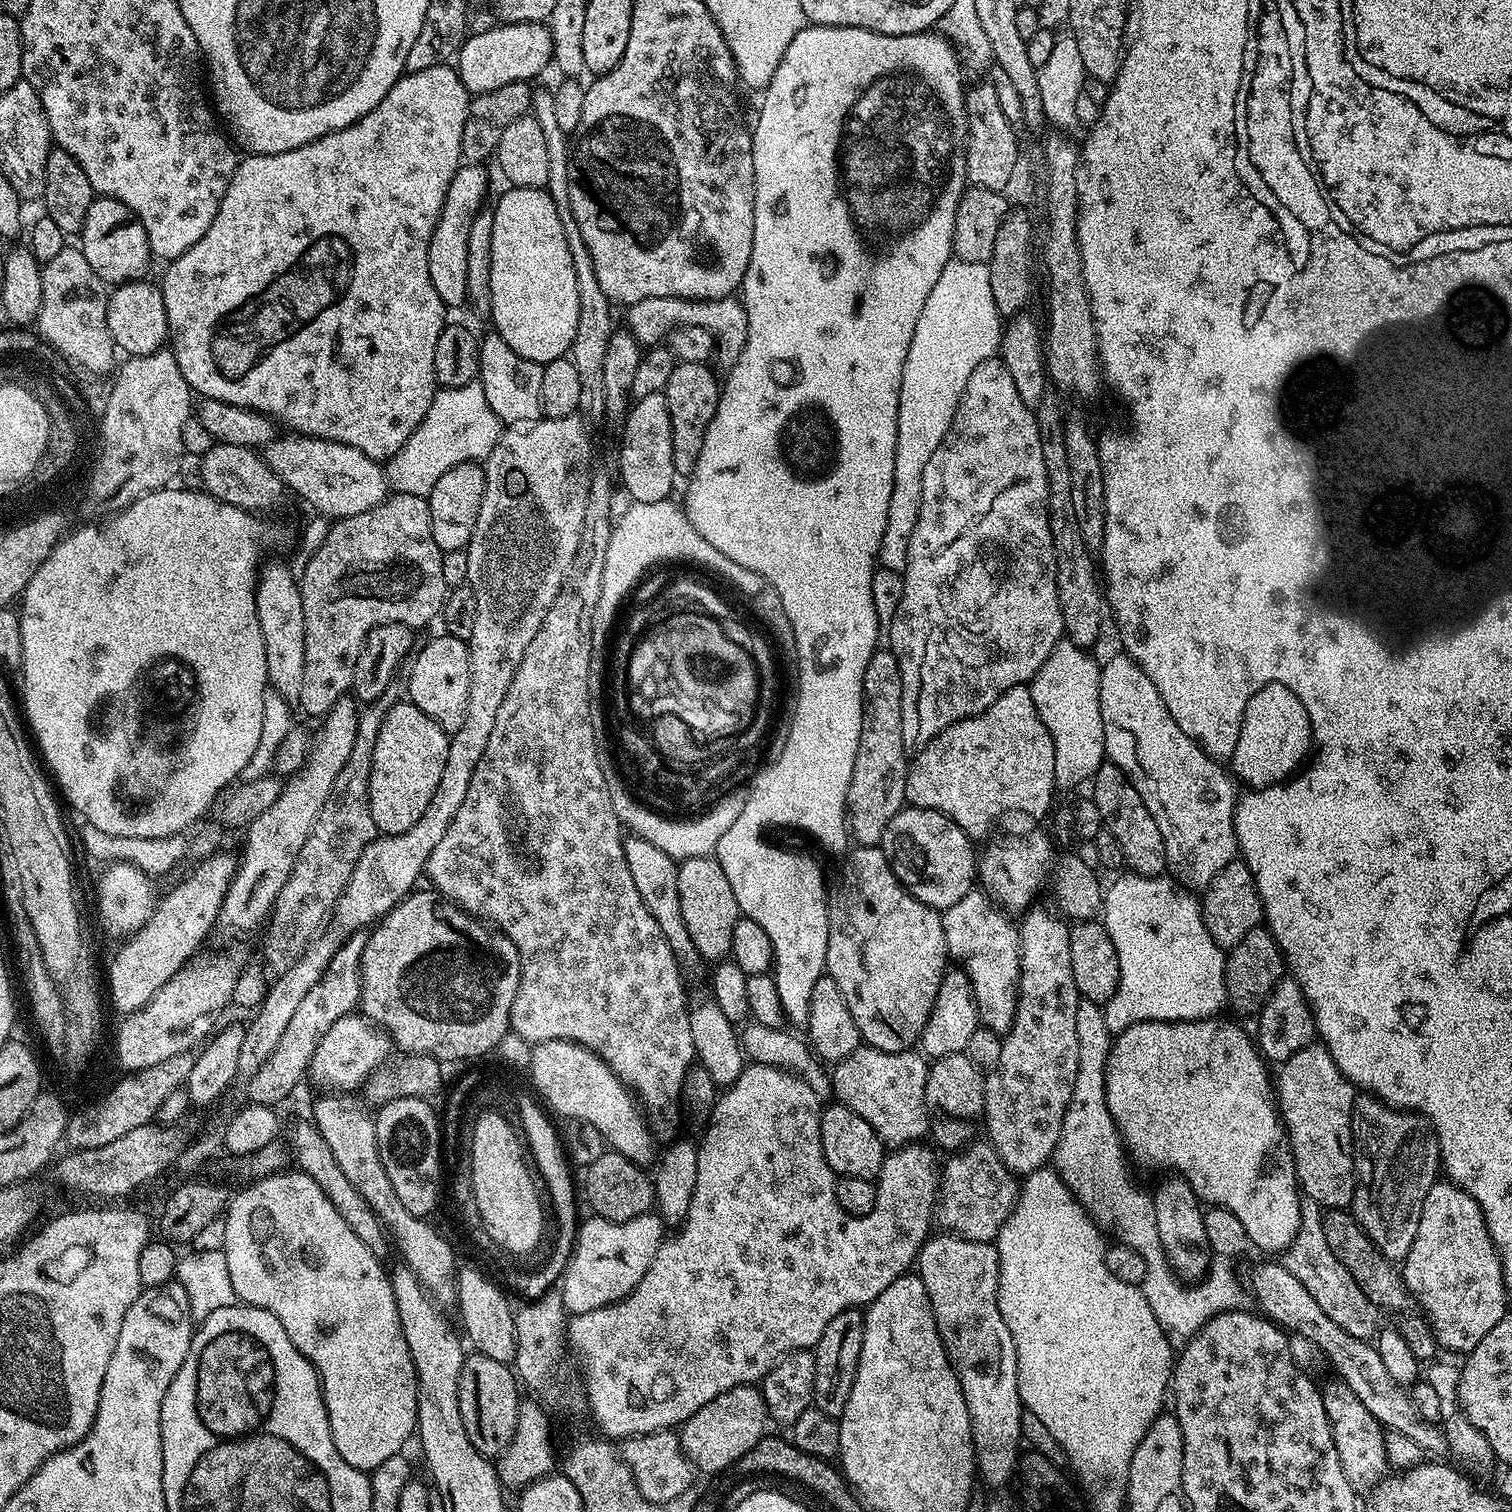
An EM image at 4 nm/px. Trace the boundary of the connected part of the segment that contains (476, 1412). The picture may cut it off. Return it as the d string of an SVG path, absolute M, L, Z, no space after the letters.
M478 1351L465 1355L458 1386L458 1406L462 1410L466 1435L470 1442L474 1442L474 1450L478 1450L478 1454L499 1457L514 1438L522 1403L519 1391L518 1377L509 1365L494 1362L494 1358L486 1358L486 1354Z

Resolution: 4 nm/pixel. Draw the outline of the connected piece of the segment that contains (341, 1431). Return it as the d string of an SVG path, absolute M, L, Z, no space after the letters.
M285 1170L277 1172L275 1176L267 1176L264 1180L258 1180L255 1184L250 1184L239 1189L240 1193L231 1197L223 1217L226 1222L226 1242L223 1252L226 1254L226 1266L230 1269L230 1283L234 1285L234 1294L237 1301L251 1304L253 1308L270 1310L278 1322L282 1322L282 1327L286 1334L290 1334L290 1342L298 1346L298 1350L306 1359L316 1367L316 1373L320 1375L320 1388L324 1391L324 1401L326 1402L326 1414L330 1422L330 1434L334 1438L334 1446L338 1446L338 1454L350 1466L366 1473L372 1473L375 1468L382 1466L386 1458L394 1458L405 1451L404 1443L408 1439L413 1439L416 1427L416 1371L414 1362L410 1354L410 1346L406 1346L406 1334L402 1334L402 1322L398 1318L398 1306L394 1302L394 1290L389 1273L384 1272L381 1257L370 1254L366 1250L366 1245L358 1239L358 1234L346 1226L342 1219L342 1214L334 1210L334 1202L322 1194L318 1182L310 1178L306 1173L299 1170Z

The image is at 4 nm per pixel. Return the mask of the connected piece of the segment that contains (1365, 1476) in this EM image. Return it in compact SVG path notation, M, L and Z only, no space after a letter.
M1332 1378L1328 1385L1323 1385L1320 1397L1322 1406L1326 1406L1326 1418L1334 1436L1334 1450L1338 1450L1338 1462L1342 1462L1342 1474L1346 1474L1357 1493L1367 1493L1385 1479L1390 1468L1384 1441L1386 1429L1377 1422L1374 1414L1370 1414L1370 1410L1366 1410L1366 1406L1362 1406L1362 1402L1358 1402L1358 1394L1354 1394L1354 1390L1339 1378Z

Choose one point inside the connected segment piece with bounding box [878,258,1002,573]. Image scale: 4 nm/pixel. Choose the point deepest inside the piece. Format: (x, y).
(959, 328)

